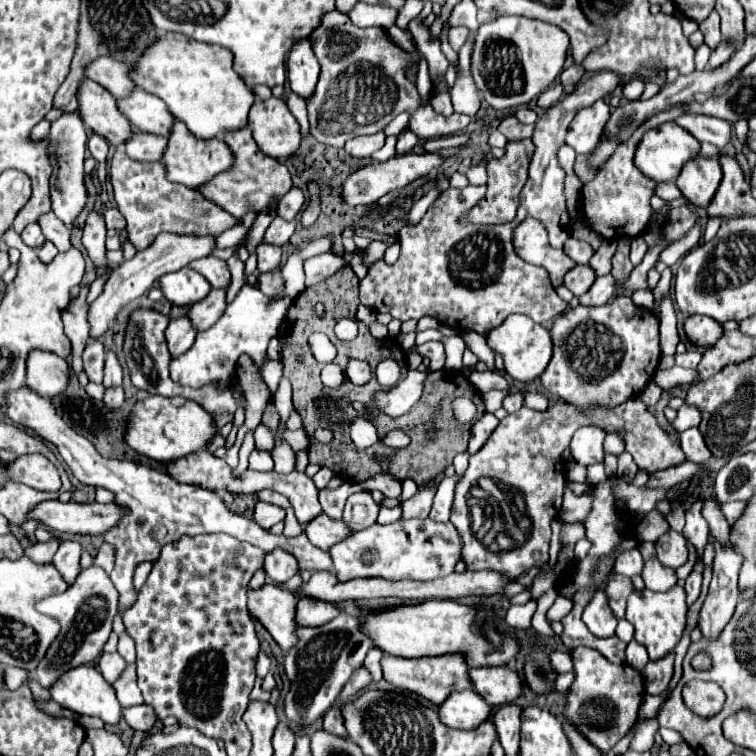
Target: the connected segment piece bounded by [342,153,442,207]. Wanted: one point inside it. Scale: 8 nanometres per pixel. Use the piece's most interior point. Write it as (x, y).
(366, 185)

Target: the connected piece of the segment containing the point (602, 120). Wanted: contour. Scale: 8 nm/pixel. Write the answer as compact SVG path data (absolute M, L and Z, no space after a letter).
M596 101L590 107L578 111L576 119L570 123L566 143L576 153L590 153L600 141L600 133L610 117L610 107L606 101Z

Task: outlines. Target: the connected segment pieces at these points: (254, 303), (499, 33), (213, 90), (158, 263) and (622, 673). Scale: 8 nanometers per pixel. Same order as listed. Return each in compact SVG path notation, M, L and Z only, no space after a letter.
M244 285L236 299L226 307L224 315L208 329L196 335L194 347L184 355L172 359L170 363L170 377L188 387L202 387L206 383L214 383L220 391L230 389L236 377L236 361L242 354L248 354L257 364L259 373L267 363L266 350L272 335L278 335L278 327L286 317L292 299L280 299L270 303L268 297L260 289L252 289Z
M502 15L492 23L482 23L476 33L472 55L474 81L494 109L526 105L546 91L562 73L568 45L568 35L560 27L538 19Z
M166 33L144 51L136 67L130 67L130 77L144 91L160 97L170 113L186 123L200 139L214 139L226 131L248 125L248 111L256 99L254 91L234 71L234 55L226 47L208 45L186 35Z
M162 233L156 237L156 241L144 249L138 251L134 255L134 259L124 261L120 267L116 267L106 285L104 291L98 299L92 301L90 309L88 309L88 325L90 325L90 339L98 339L102 337L114 323L116 315L120 313L120 309L124 305L128 305L130 301L138 299L140 295L144 295L162 275L178 271L182 267L186 267L190 261L200 259L200 257L208 257L214 251L214 237L196 237L196 235L174 235L174 233Z
M574 647L570 657L574 661L576 677L566 697L564 715L570 723L574 723L580 735L590 739L590 743L594 743L594 747L598 747L602 753L608 753L638 719L638 707L644 701L642 673L626 663L610 663L604 655L590 647Z

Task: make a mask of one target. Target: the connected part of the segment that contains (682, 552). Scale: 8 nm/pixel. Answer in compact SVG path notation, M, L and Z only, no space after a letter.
M668 531L664 537L660 537L660 541L656 543L656 551L660 563L670 569L678 569L688 561L686 539L682 537L682 533L676 531Z

